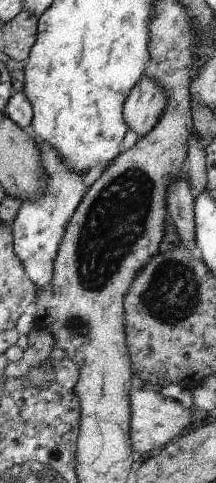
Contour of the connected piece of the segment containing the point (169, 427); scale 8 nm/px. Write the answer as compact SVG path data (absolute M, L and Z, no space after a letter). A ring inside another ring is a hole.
M141 386L138 389L130 389L129 398L132 402L132 437L133 437L133 449L136 456L150 453L150 451L156 451L164 445L169 445L172 441L180 439L184 434L184 431L188 427L192 427L195 423L194 411L192 409L186 409L182 403L177 400L169 398L168 396L162 395L156 388Z

